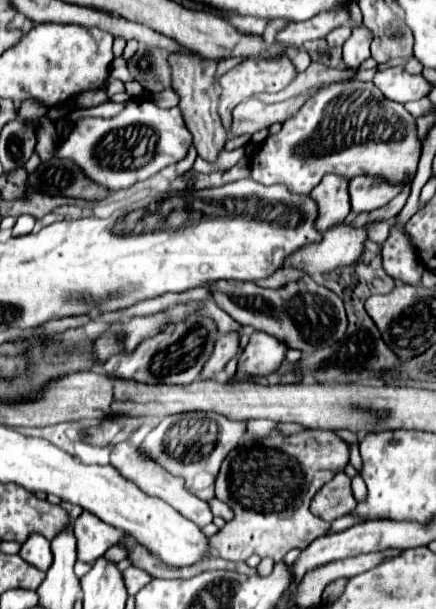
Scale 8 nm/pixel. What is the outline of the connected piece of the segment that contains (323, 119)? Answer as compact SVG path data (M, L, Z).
M344 82L344 84L332 84L324 90L320 90L314 98L310 98L304 108L300 108L292 118L288 118L284 124L282 124L282 130L278 134L272 134L268 136L262 146L258 148L258 152L250 158L250 166L252 166L252 178L264 186L270 186L270 184L276 184L276 182L282 182L290 188L290 192L296 192L296 194L310 194L312 188L322 180L324 174L328 172L336 172L336 174L342 174L346 178L354 178L354 176L360 176L360 174L384 174L384 176L408 176L408 172L416 172L416 164L418 164L418 158L420 158L420 142L416 140L416 122L414 118L404 110L402 104L398 102L392 102L388 98L384 98L380 94L380 90L372 84L372 82Z

